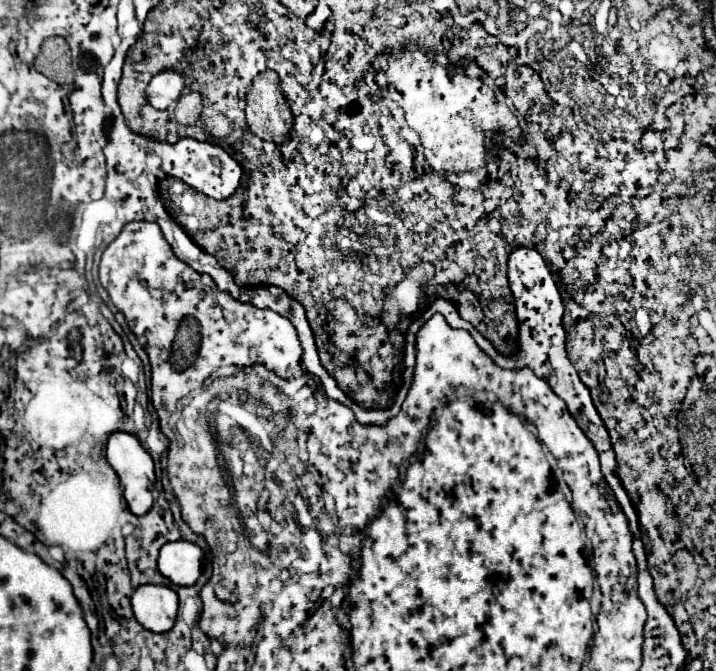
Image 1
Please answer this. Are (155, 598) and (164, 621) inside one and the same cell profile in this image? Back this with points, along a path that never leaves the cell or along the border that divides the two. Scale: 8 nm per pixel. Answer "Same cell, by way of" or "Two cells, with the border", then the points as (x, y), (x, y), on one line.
Same cell, by way of (158, 610)

